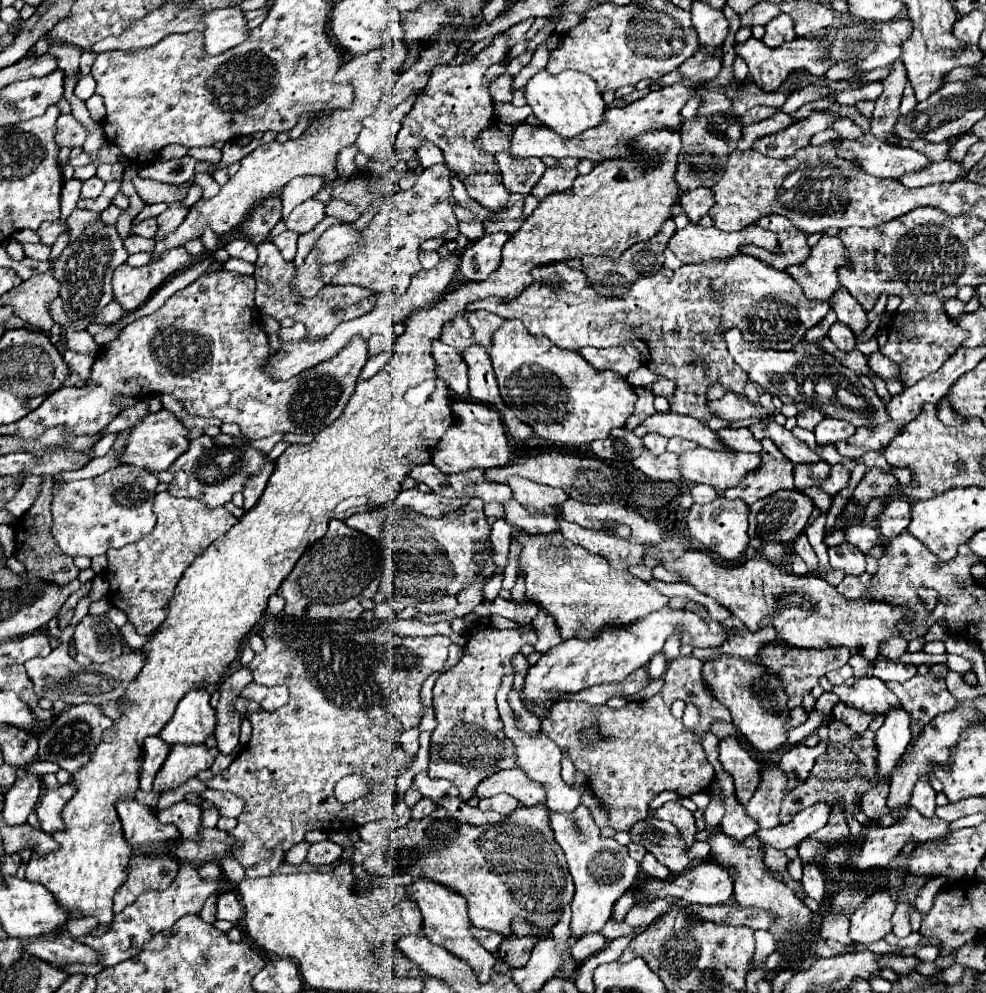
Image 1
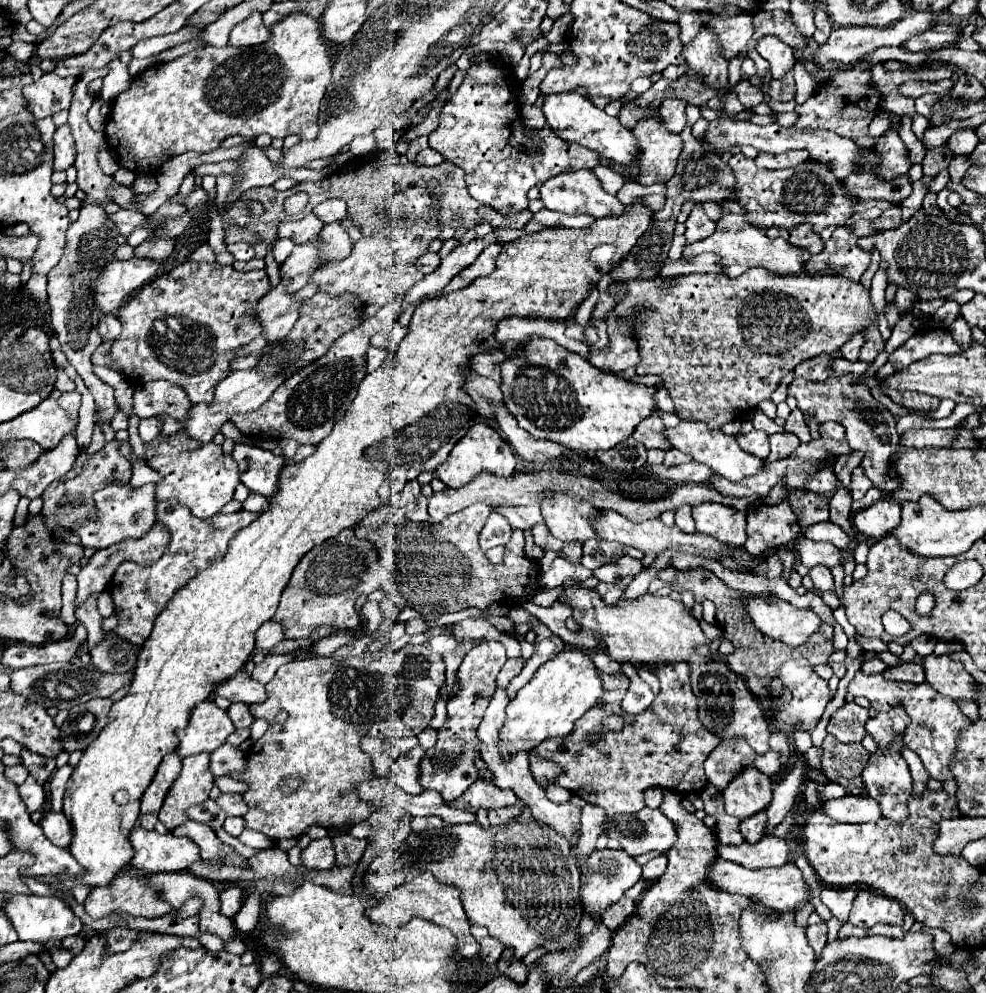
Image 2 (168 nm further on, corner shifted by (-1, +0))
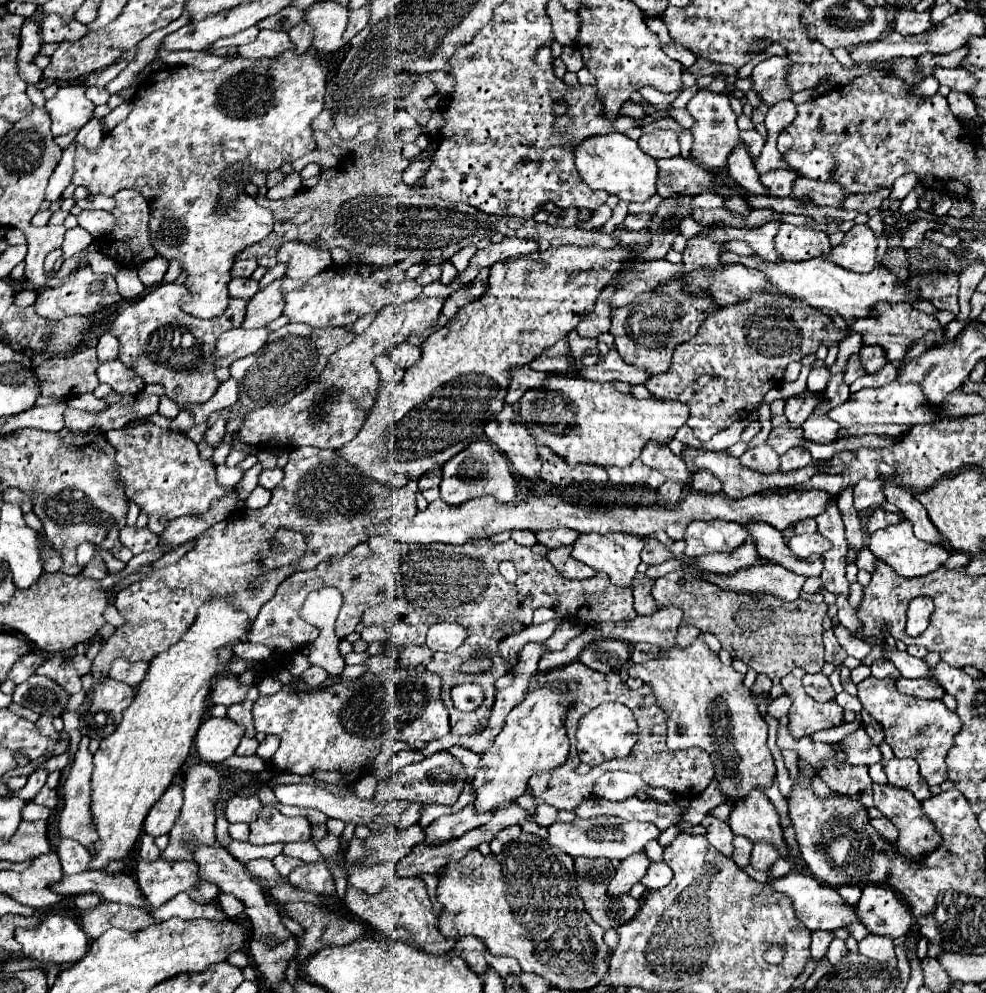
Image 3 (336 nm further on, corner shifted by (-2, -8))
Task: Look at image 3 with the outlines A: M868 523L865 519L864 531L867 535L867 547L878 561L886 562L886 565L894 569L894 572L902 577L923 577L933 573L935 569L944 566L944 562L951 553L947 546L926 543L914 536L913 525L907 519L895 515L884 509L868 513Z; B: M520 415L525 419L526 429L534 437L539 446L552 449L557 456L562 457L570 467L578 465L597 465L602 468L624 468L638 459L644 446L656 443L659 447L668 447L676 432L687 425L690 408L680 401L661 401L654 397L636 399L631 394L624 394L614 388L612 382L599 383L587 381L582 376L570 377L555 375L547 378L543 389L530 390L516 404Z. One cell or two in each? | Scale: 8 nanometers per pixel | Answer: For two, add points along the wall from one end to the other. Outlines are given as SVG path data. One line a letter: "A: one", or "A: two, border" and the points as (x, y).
A: two, border (901, 519), (884, 527), (867, 535)
B: one

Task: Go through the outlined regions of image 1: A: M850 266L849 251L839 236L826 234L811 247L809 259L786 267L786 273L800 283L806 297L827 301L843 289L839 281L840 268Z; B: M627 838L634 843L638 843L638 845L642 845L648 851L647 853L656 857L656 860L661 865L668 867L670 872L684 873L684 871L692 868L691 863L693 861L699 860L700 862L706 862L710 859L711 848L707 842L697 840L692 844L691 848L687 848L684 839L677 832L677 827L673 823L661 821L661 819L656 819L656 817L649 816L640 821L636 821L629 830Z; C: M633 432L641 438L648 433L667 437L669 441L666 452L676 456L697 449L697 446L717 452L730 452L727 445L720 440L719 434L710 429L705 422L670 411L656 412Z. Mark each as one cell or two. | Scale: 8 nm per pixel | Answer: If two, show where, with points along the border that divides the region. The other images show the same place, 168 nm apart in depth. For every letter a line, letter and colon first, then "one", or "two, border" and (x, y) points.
A: one
B: one
C: two, border (669, 440), (674, 436), (680, 436), (691, 440), (696, 446)

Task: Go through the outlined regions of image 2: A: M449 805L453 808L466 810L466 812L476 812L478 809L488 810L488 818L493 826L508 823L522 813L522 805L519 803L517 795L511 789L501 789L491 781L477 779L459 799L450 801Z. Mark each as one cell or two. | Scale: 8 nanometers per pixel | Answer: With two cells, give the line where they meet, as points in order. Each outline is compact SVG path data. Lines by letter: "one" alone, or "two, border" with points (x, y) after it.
A: two, border (518, 803), (503, 807), (488, 810)

